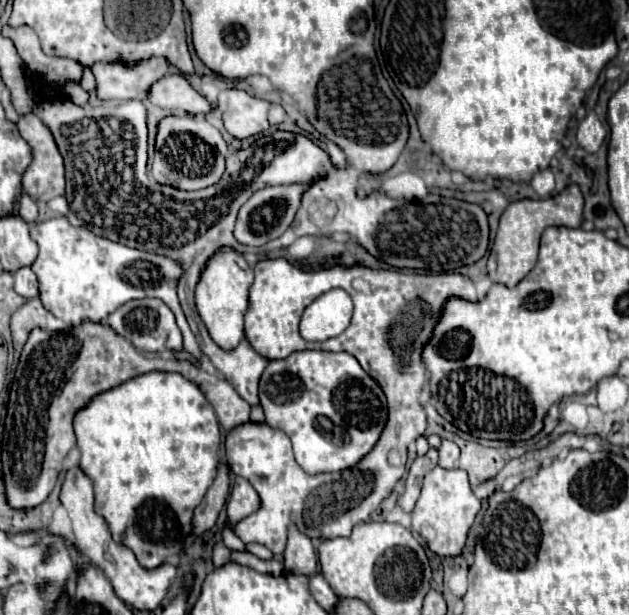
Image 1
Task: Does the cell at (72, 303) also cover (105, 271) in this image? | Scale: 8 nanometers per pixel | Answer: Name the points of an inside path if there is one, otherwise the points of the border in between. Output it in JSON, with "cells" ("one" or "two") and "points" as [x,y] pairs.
{"cells":"one","points":[[74,291]]}

